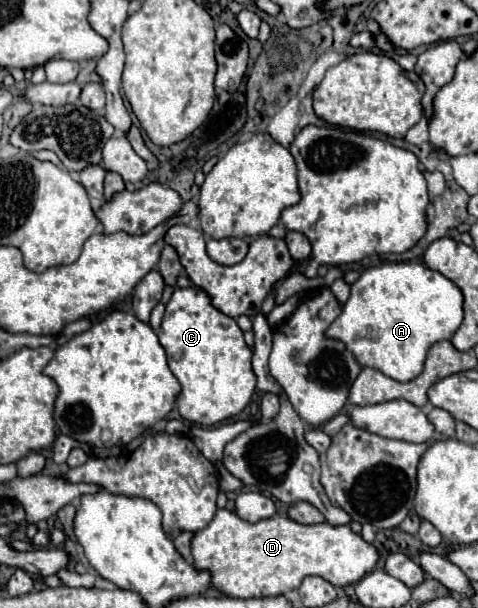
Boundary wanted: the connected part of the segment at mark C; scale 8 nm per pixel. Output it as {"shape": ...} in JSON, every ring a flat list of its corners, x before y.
{"shape":[[195,286,175,288,157,336,167,352,169,368,181,384,177,408,187,422,213,426,243,412,257,382,251,370,253,352,247,348,237,322,215,310,203,290]]}

